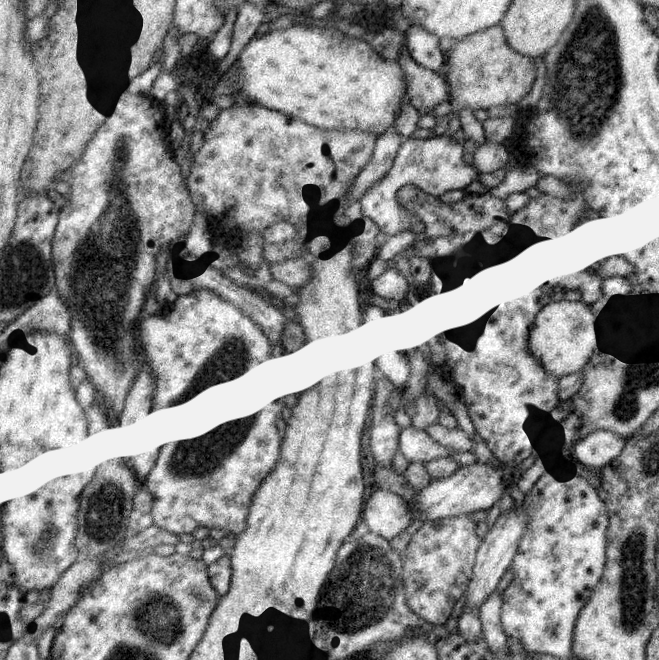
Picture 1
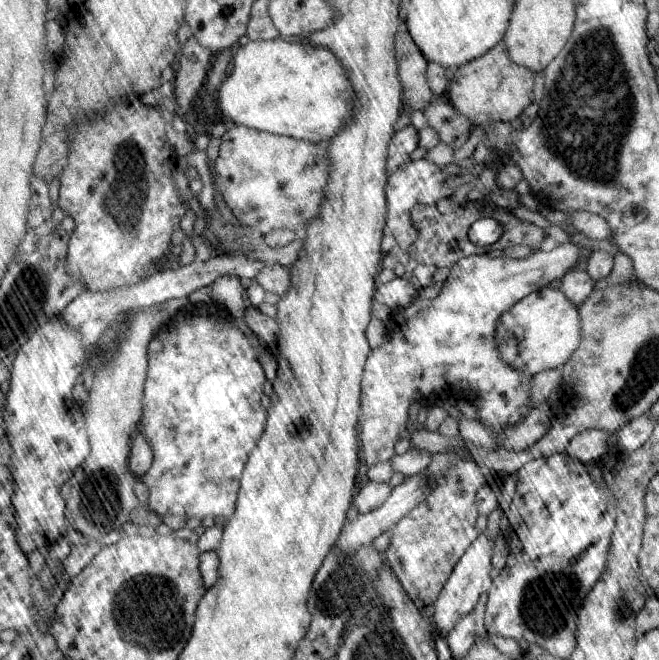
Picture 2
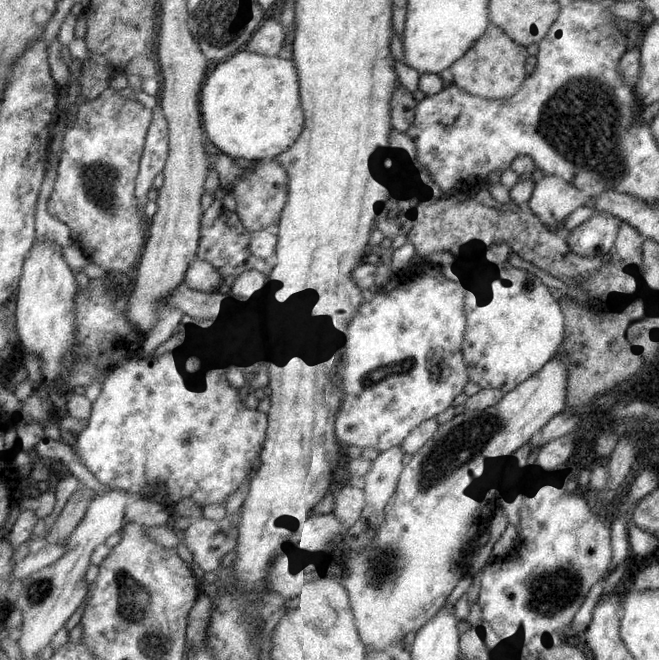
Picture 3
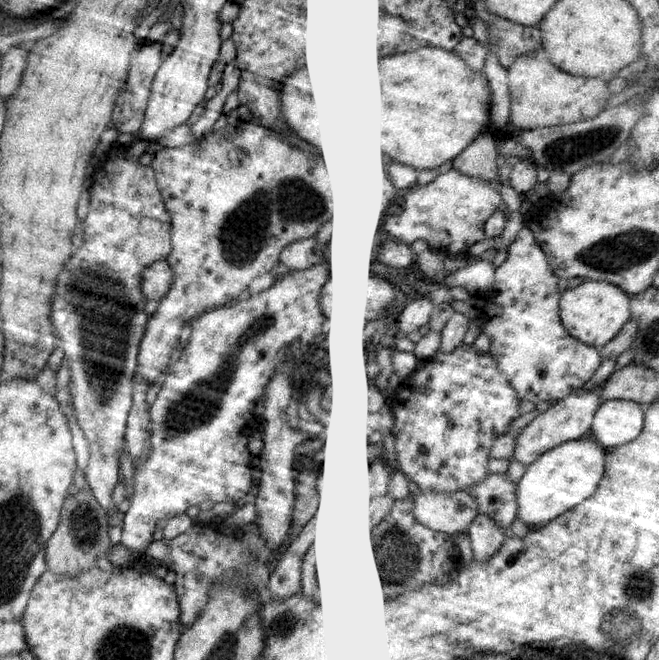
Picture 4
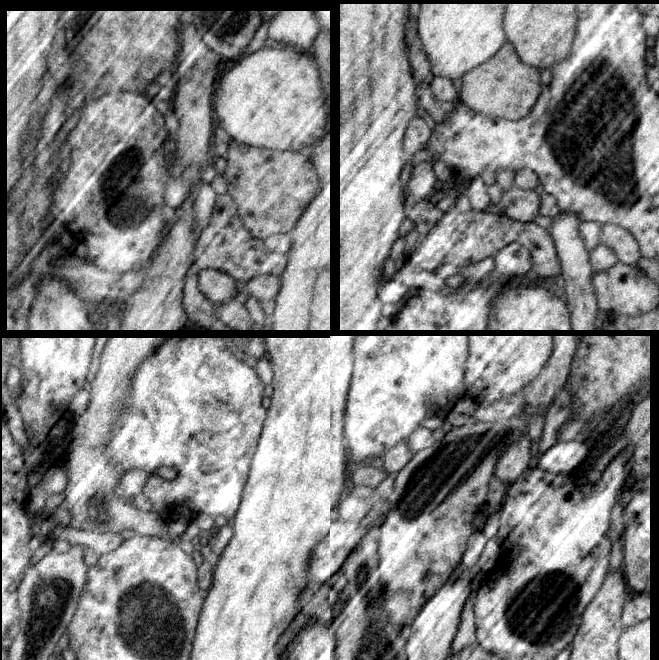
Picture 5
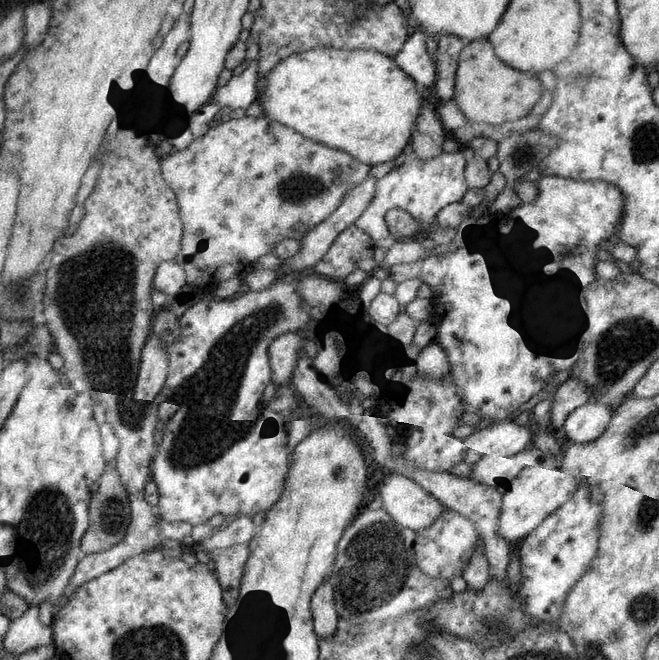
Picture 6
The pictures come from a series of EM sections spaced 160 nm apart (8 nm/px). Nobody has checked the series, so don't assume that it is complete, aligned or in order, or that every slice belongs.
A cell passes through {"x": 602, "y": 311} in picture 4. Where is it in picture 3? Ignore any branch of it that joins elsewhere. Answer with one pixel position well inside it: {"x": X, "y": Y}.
{"x": 514, "y": 327}

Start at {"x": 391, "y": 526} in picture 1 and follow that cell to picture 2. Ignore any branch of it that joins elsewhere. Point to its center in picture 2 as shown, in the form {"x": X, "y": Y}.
{"x": 372, "y": 495}

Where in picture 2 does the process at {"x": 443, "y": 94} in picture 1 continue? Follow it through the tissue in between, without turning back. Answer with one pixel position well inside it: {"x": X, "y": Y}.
{"x": 411, "y": 63}

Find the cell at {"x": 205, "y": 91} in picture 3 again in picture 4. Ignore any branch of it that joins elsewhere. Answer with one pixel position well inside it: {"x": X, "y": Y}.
{"x": 422, "y": 107}

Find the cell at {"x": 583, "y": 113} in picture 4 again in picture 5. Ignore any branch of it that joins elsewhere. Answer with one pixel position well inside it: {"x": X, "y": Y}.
{"x": 504, "y": 87}

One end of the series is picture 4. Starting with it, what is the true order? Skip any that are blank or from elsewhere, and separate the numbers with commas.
4, 6, 1, 2, 5, 3

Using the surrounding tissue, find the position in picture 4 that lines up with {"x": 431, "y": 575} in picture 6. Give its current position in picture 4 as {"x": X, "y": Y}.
{"x": 445, "y": 571}

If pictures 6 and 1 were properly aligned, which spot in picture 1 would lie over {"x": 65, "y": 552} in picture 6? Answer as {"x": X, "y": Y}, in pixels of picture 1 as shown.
{"x": 58, "y": 563}

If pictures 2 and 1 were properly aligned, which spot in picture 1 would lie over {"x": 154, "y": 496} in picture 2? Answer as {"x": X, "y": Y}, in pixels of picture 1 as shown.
{"x": 159, "y": 508}

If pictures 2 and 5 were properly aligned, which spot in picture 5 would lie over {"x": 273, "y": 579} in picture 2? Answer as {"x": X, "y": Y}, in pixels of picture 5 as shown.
{"x": 275, "y": 587}

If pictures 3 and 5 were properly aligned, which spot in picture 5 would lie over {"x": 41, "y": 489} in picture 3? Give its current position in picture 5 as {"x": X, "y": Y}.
{"x": 44, "y": 486}

